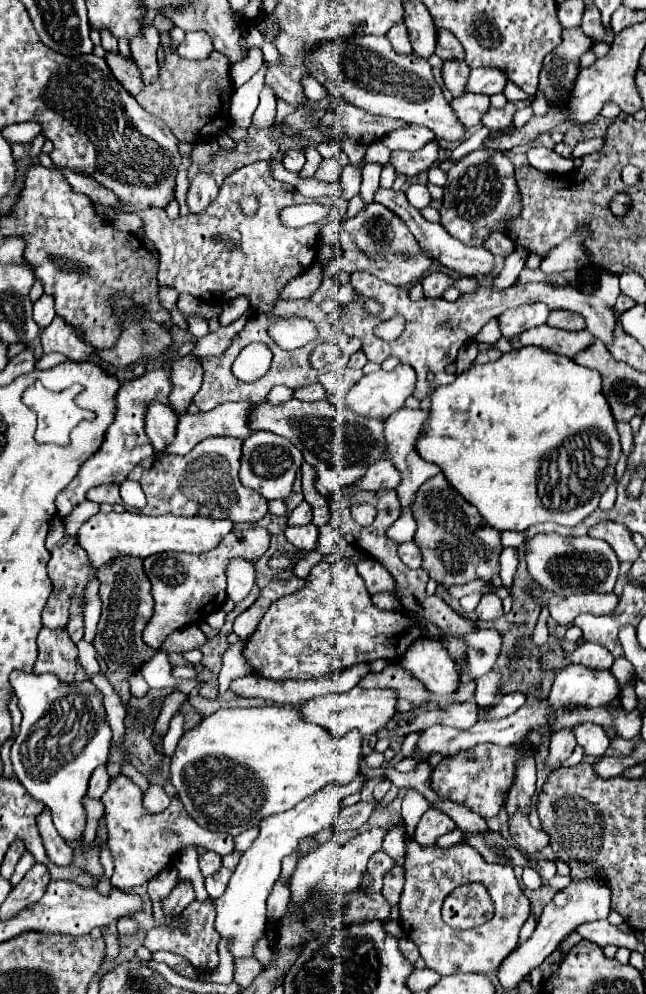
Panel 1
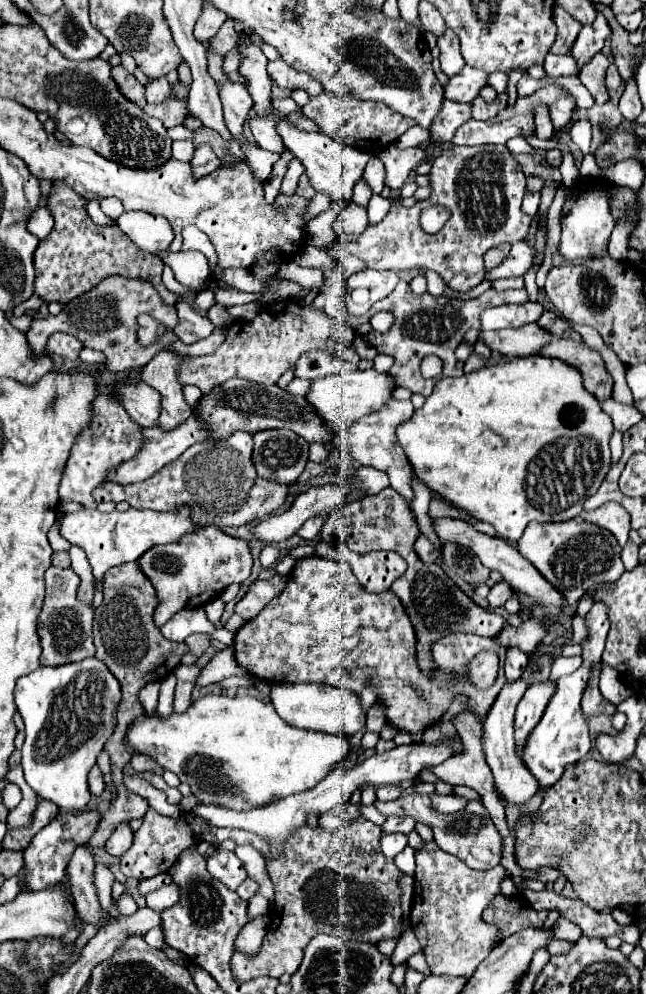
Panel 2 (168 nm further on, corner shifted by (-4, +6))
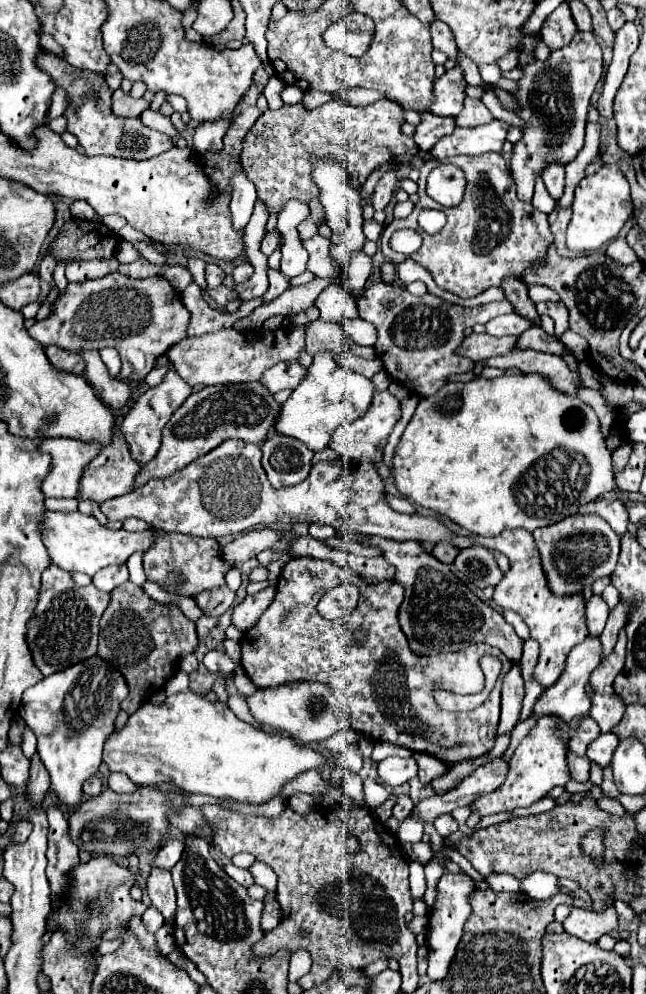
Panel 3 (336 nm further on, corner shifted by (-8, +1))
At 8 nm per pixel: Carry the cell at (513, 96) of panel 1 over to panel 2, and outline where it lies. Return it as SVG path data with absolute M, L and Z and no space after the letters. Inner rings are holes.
M491 73L489 79L491 79L489 85L491 85L497 93L505 93L505 91L507 91L507 83L509 83L509 77L507 77L507 75L503 75L503 73L495 73L495 75L493 75L493 73Z

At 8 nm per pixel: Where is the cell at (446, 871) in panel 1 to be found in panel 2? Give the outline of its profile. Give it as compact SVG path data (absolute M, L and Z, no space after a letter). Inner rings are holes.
M435 841L423 843L423 847L415 851L415 859L415 895L409 919L421 949L425 951L427 965L433 975L471 977L479 967L479 961L487 959L487 953L503 941L499 927L483 921L483 911L501 895L501 881L507 879L507 869L497 865L489 871L473 871L459 861L459 857L439 849Z

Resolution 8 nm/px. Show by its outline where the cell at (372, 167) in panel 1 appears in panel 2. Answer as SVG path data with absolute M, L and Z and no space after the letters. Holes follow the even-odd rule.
M349 203L335 219L333 229L335 233L349 233L351 239L357 239L359 233L363 231L363 227L367 227L367 207L357 205L357 203Z

